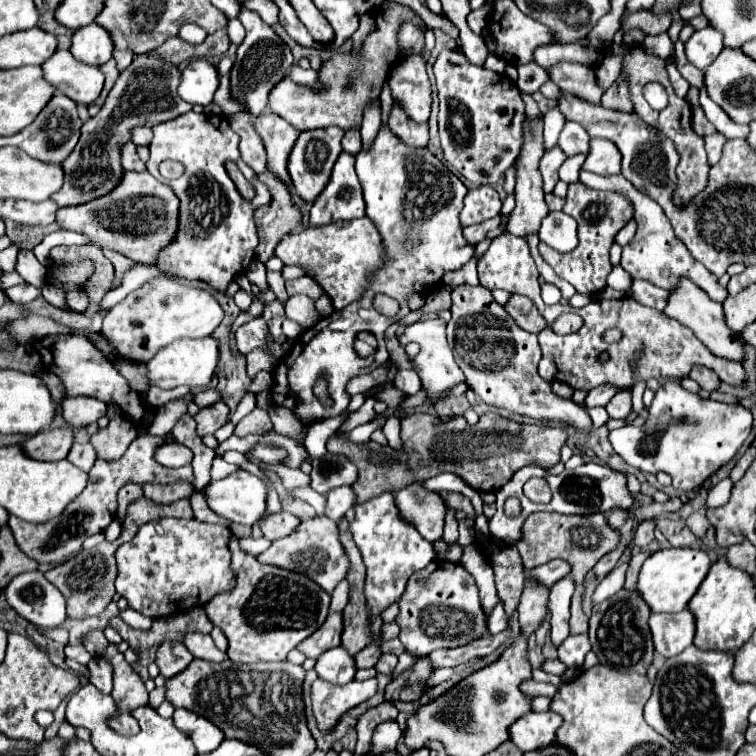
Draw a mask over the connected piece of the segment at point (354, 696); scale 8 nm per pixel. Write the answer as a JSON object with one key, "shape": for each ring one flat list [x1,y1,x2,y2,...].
{"shape":[[317,679,311,687,313,717,321,733,331,733,339,719,359,703,371,699,377,691,377,679,351,681,347,685,331,685]]}

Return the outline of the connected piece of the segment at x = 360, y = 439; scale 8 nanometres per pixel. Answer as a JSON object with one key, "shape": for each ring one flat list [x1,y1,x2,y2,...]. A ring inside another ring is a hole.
{"shape":[[381,417,370,421,369,423,357,426,349,433,344,434,344,438,355,443,365,444,370,441,370,435,379,428,382,428,387,420,387,417]]}

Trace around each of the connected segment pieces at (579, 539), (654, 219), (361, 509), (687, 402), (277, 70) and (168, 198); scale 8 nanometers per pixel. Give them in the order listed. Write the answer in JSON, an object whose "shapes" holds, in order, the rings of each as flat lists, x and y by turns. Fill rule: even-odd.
{"shapes":[[[531,513,523,527,521,527,521,541,517,543,517,549,523,557,525,569,533,569,537,565,547,563,549,559,565,559,571,563,573,579,575,579,575,595,571,599,569,620,570,634,577,635,587,633,589,618,581,611,581,593,583,593,583,577,585,573,617,545,617,533,609,527,605,517,575,517,575,515,561,515,561,513]],[[581,171,579,181,585,183,587,187,593,187,595,190,622,193,633,203,633,218,637,221,637,233,635,233,633,241,623,247,623,255,621,255,621,265,623,265,625,271,631,273,633,279,645,279,645,281,649,281,649,283,653,283,653,285,657,285,657,287,673,289,673,285,677,283,677,277,685,275,685,277,689,277,693,283,697,283,705,293,709,293,709,297,711,297,713,301,723,303,723,299,727,297,727,289,721,287,721,285,717,283,715,275,709,273,701,263,697,263,697,261,687,253,687,247,675,237,673,227,669,225,669,219,665,217,663,209,661,209,653,199,650,199,647,195,643,195,641,191,633,189,633,185,621,174,600,176,589,173,589,171]],[[383,493,363,505,355,507,355,521,349,525,353,539,361,551,363,563,367,567,367,577,365,577,365,599,367,599,367,613,369,613,369,631,373,641,381,645,381,627,383,619,381,613,397,603,401,599,401,593,405,591,407,579,423,569,427,563,435,559,433,545,425,541,417,529,405,525,399,519,395,497,391,493]],[[673,379,665,381,655,395,661,395,661,427,645,423,643,427,613,429,609,441,633,469,653,475,659,471,669,473,675,489,693,491,737,455,751,431,753,415,743,405,729,405,689,393,681,387,681,381]],[[241,7,239,21,245,25,247,37,237,47,237,57,235,57,235,63,233,63,233,69,231,69,231,97,235,101,239,101,247,113,257,117,265,111,271,89,281,79,285,79,285,75,287,75,287,71,289,71,289,67,293,65,295,59,293,59,293,53,289,49,289,45,283,43,281,37,265,21,261,21,261,17,257,13]],[[125,171,117,189,105,197,77,207,61,207,57,211,57,225,87,235,91,243,101,249,117,251,139,263,153,263,153,257,157,257,159,249,165,247,177,231,177,209,179,199,169,185,163,185,147,171]]]}

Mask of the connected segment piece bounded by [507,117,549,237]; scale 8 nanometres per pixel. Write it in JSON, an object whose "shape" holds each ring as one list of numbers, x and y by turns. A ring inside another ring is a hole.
{"shape":[[525,117,523,129,525,129,525,141,523,141,521,153,515,161,515,179,517,179,515,203,517,205,511,211,511,219,509,219,509,225,507,225,507,231,513,233,513,235,519,235,519,237,525,237,527,233,539,231,541,219,549,213,545,199,543,199,545,193,543,193,543,181,541,181,541,173,539,173,539,161,545,153,545,149,543,149,543,117,535,117,535,119]]}

